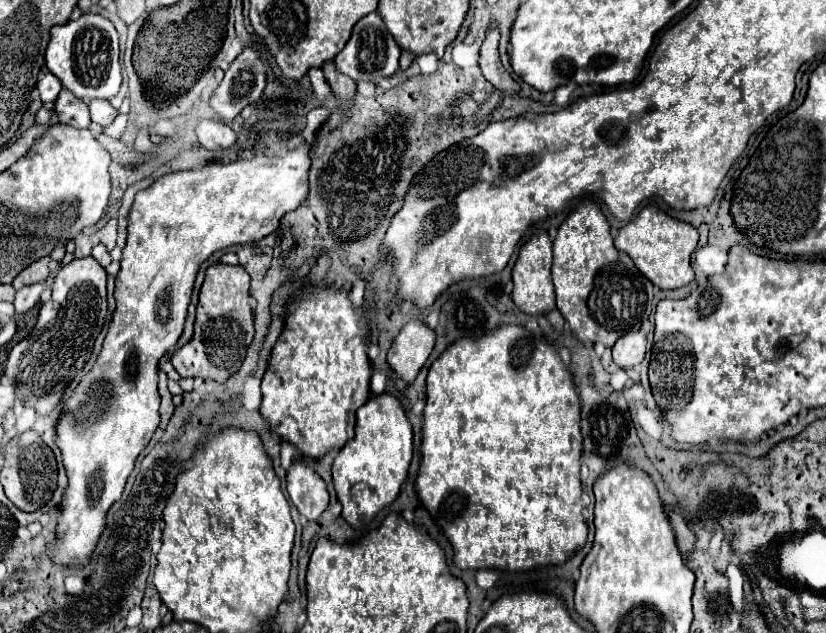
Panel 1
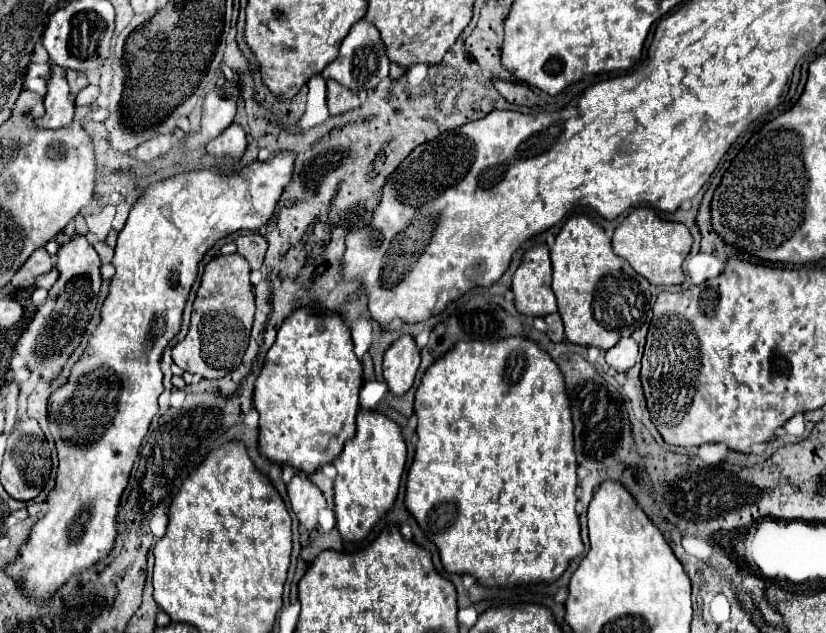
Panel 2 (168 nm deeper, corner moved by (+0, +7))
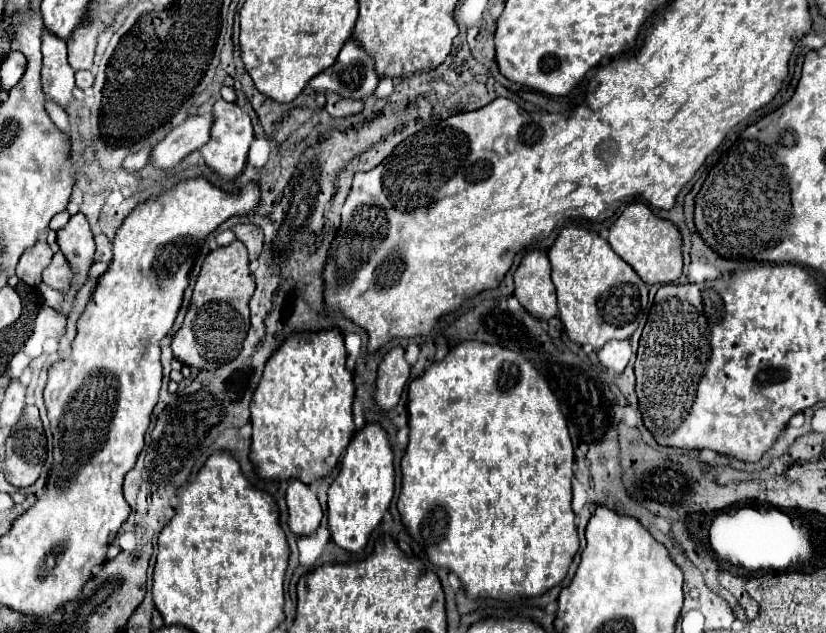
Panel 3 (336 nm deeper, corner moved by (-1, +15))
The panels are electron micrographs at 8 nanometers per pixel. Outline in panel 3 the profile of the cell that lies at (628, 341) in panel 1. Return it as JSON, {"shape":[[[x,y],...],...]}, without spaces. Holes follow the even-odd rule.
{"shape":[[[625,339],[625,341],[609,341],[609,345],[605,345],[601,351],[599,351],[599,361],[601,365],[613,369],[615,373],[621,373],[627,363],[631,359],[631,343]]]}

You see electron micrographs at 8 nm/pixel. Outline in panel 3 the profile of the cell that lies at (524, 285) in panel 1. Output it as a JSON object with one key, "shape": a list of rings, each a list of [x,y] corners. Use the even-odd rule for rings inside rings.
{"shape":[[[531,251],[515,271],[515,297],[537,319],[557,315],[555,287],[551,283],[551,265],[545,251]]]}

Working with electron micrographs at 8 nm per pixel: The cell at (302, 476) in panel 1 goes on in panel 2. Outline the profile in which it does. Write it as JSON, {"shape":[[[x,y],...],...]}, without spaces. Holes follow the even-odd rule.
{"shape":[[[296,473],[288,483],[288,497],[300,525],[304,525],[308,531],[314,531],[318,525],[318,513],[322,507],[326,507],[322,491],[306,475]]]}

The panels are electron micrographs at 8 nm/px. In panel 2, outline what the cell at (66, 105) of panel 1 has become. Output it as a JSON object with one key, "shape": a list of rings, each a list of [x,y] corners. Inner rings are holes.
{"shape":[[[68,71],[66,75],[68,79],[68,85],[70,85],[70,91],[76,95],[82,87],[88,85],[88,73],[76,73],[76,71]]]}

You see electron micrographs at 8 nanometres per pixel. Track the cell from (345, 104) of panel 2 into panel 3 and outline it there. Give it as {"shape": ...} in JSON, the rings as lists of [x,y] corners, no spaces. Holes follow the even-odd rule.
{"shape":[[[325,93],[325,95],[327,95],[325,109],[329,111],[331,117],[347,117],[347,115],[355,115],[363,109],[361,99],[345,99],[337,93]]]}

